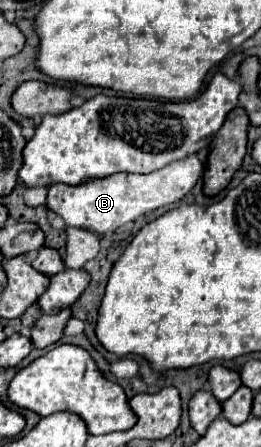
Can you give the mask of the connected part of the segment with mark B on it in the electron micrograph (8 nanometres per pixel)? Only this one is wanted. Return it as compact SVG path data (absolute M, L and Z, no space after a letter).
M197 154L183 158L181 162L171 162L169 166L155 170L151 174L113 174L107 178L93 178L77 186L53 184L49 186L47 208L63 216L65 226L85 228L97 234L113 232L119 226L137 220L139 216L181 200L199 180L205 166Z

